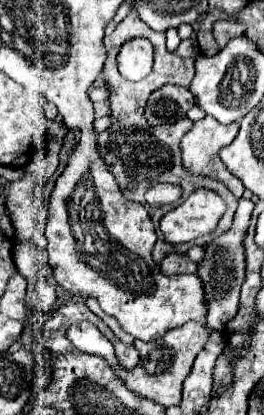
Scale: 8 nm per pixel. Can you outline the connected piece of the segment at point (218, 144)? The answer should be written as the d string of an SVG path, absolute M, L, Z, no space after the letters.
M207 115L205 119L197 121L197 123L193 125L193 129L181 139L181 155L183 155L183 167L185 167L189 173L219 179L219 181L223 181L223 183L229 187L229 191L231 191L237 199L241 199L241 195L243 195L243 191L245 191L243 183L241 183L233 173L229 173L227 167L217 159L219 149L225 147L225 145L229 145L229 143L237 137L237 127L239 127L239 123L233 123L233 125L229 125L229 127L223 127L221 123L217 123L217 119L213 119L213 117Z

